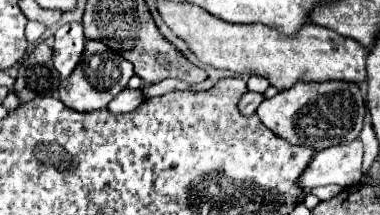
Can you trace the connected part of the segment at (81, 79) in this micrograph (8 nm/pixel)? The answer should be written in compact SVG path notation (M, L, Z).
M87 40L85 52L81 56L81 62L71 72L69 78L65 78L59 86L59 100L77 112L91 112L105 108L119 92L127 88L129 78L133 76L133 64L121 58L117 52L113 52L109 46L105 46L99 40Z

